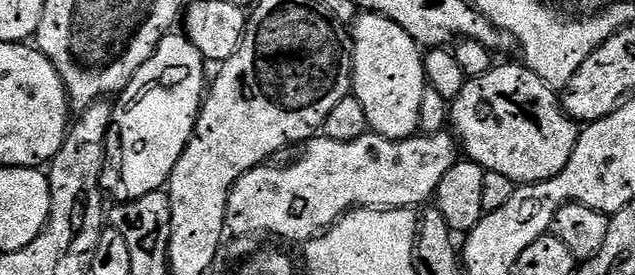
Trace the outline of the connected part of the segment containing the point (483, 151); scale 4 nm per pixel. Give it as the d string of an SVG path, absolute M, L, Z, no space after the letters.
M520 62L497 63L486 74L465 79L462 94L450 104L450 128L467 159L482 166L485 172L503 174L517 186L537 184L558 175L566 162L570 162L570 154L574 154L574 146L582 131L581 125L564 113L557 89L551 88Z

